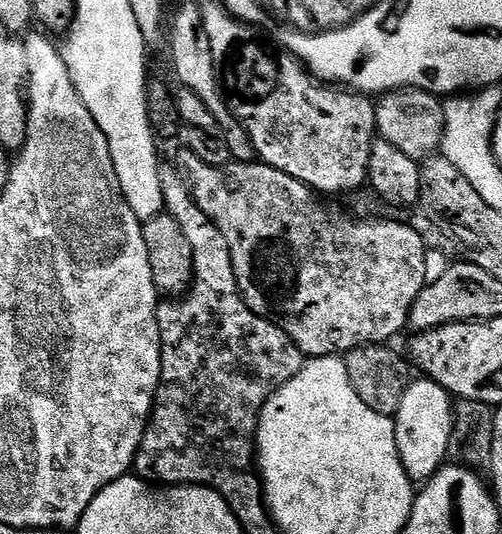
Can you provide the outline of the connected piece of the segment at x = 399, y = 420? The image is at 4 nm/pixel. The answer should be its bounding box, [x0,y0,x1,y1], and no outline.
[392,378,454,482]

